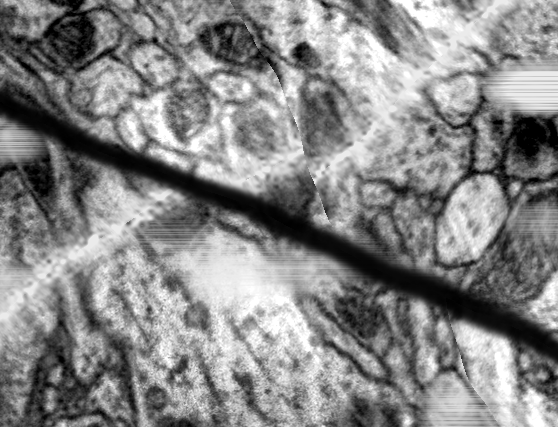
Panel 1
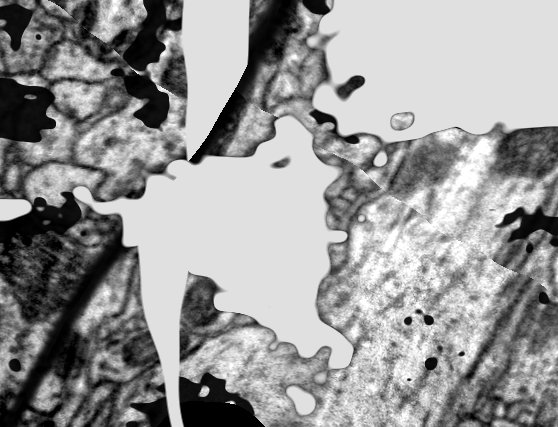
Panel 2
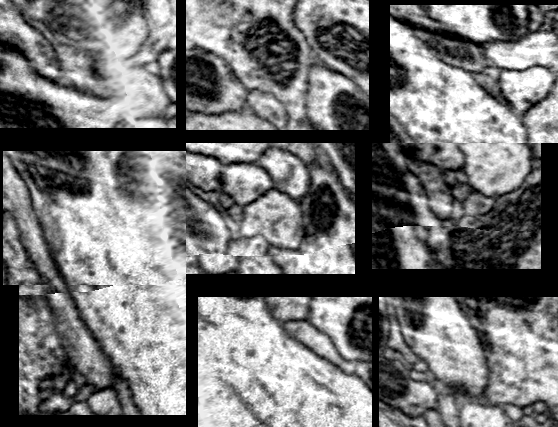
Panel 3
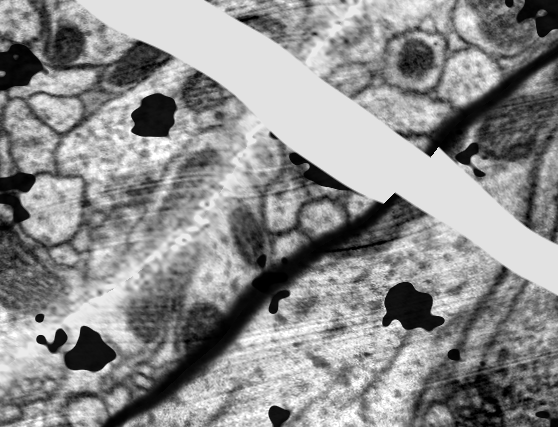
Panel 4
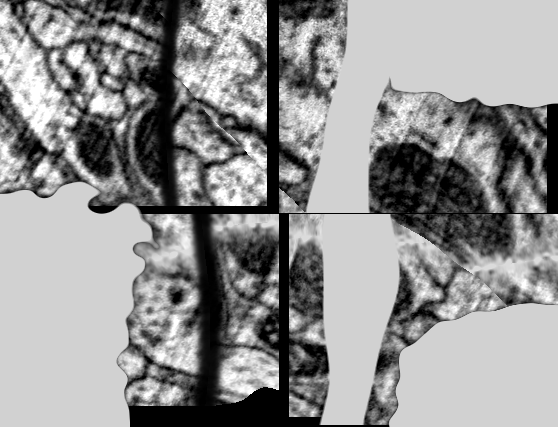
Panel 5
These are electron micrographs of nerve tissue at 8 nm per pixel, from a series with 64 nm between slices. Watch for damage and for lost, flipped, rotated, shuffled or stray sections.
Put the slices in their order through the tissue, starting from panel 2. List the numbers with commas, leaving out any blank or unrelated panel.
2, 3, 4, 1, 5

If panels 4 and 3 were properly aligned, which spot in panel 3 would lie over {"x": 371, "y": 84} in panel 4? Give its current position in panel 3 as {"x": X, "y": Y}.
{"x": 242, "y": 105}

